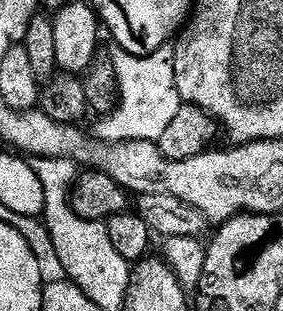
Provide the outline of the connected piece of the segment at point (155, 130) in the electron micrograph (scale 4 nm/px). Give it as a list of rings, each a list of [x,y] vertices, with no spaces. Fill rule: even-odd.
[[[172,46],[159,48],[154,55],[132,55],[120,49],[111,58],[117,74],[119,102],[108,115],[98,118],[96,138],[103,143],[151,141],[156,143],[171,126],[175,113],[183,106],[179,89],[175,85],[175,61]]]

